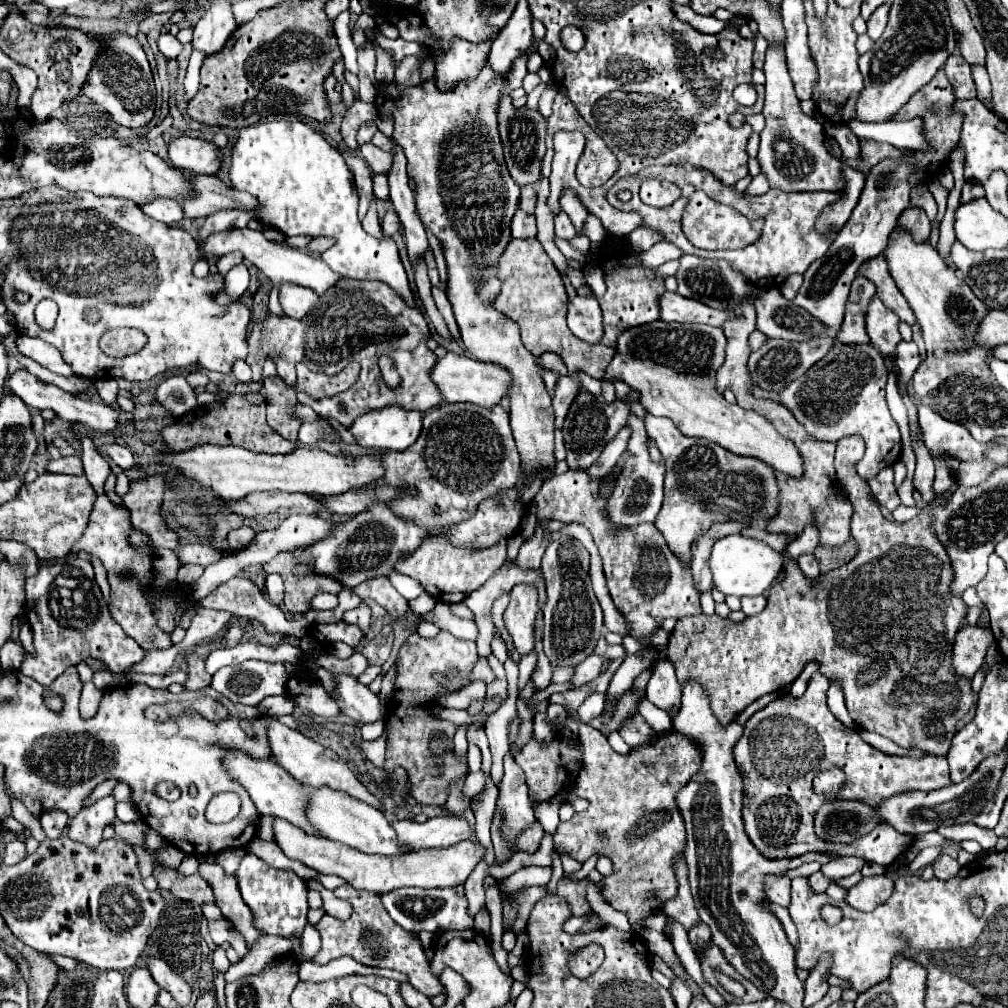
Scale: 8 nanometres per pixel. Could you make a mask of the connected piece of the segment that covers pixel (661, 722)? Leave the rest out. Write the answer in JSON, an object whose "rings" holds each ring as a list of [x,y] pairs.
{"rings":[[[646,697],[639,701],[638,712],[656,733],[666,733],[672,728],[672,720],[668,714],[655,707]]]}

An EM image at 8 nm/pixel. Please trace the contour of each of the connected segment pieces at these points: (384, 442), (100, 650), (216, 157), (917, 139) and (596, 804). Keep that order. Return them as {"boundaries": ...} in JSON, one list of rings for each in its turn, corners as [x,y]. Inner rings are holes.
{"boundaries":[[[[387,405],[383,409],[371,409],[357,417],[347,431],[355,443],[371,451],[405,451],[413,445],[421,433],[423,415],[419,411],[407,411],[399,405]]],[[[73,559],[69,563],[41,567],[35,577],[27,579],[25,591],[25,615],[37,649],[37,655],[27,655],[20,667],[27,677],[48,688],[67,667],[81,663],[85,657],[99,659],[111,673],[125,673],[125,669],[143,661],[145,651],[113,621],[89,561]]],[[[181,133],[169,143],[169,159],[177,169],[185,169],[191,175],[217,175],[223,153],[209,141]]],[[[851,121],[851,131],[861,139],[887,141],[901,149],[925,149],[927,139],[921,131],[923,121],[885,121],[885,123],[863,123]]],[[[588,724],[579,725],[579,739],[585,747],[585,769],[571,791],[587,799],[589,809],[575,813],[567,823],[559,823],[553,835],[555,847],[575,857],[609,857],[613,873],[603,877],[599,891],[613,909],[629,917],[633,929],[645,929],[641,927],[643,919],[663,909],[677,893],[671,861],[685,847],[685,825],[675,795],[701,767],[701,751],[675,731],[657,737],[649,747],[633,749],[629,757],[615,753],[606,736]],[[599,831],[607,833],[607,841],[599,839]]]]}

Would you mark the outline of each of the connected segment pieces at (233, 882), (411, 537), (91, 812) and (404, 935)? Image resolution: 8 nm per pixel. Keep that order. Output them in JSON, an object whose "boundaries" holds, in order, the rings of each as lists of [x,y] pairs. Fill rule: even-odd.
{"boundaries":[[[[208,862],[200,864],[199,874],[213,889],[215,905],[221,909],[221,913],[245,935],[249,945],[257,941],[261,933],[253,927],[251,909],[241,899],[236,877],[225,874],[218,864]]],[[[373,505],[373,509],[349,517],[337,523],[337,529],[325,541],[317,541],[309,547],[311,553],[311,567],[309,571],[315,575],[327,575],[339,581],[343,587],[357,587],[359,583],[373,579],[373,577],[389,577],[393,573],[393,561],[397,557],[405,557],[405,553],[413,553],[417,545],[431,533],[415,525],[413,521],[403,521],[385,505]]],[[[109,795],[97,801],[95,805],[81,809],[81,813],[77,813],[77,817],[71,819],[69,837],[93,849],[101,843],[101,833],[105,825],[111,823],[113,817],[115,817],[115,799]]],[[[347,883],[341,885],[339,889],[335,889],[335,895],[353,905],[353,915],[347,921],[335,919],[331,915],[323,915],[323,919],[317,923],[317,931],[321,935],[321,949],[311,959],[313,963],[325,965],[331,959],[349,955],[349,957],[353,957],[355,961],[359,961],[363,965],[395,969],[395,971],[401,971],[401,973],[409,975],[409,983],[417,991],[421,991],[421,993],[425,993],[429,997],[443,993],[443,985],[431,975],[429,961],[425,959],[425,953],[421,949],[419,937],[415,937],[413,933],[401,929],[401,925],[397,925],[389,917],[387,909],[383,909],[383,905],[381,905],[379,895],[353,889]]]]}

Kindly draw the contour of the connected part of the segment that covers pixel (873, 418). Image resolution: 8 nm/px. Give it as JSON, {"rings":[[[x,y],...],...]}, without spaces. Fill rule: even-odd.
{"rings":[[[837,343],[825,359],[817,361],[803,377],[789,383],[779,395],[781,403],[795,415],[799,423],[805,425],[807,433],[821,441],[839,441],[841,437],[861,435],[865,439],[865,455],[859,461],[859,475],[865,479],[875,477],[881,467],[895,463],[901,457],[901,435],[899,427],[893,421],[887,401],[887,367],[869,343],[861,345],[843,345]]]}

